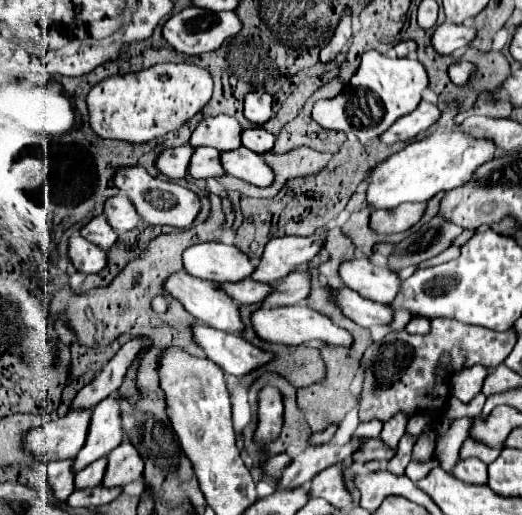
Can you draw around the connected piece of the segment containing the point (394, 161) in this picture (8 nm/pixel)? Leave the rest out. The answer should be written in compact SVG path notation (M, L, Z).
M435 132L431 136L415 140L371 168L369 186L365 192L367 206L371 210L389 210L403 202L427 202L437 192L447 192L449 188L457 188L457 184L465 184L475 168L485 160L491 160L495 154L497 148L491 142L477 140L463 132Z

